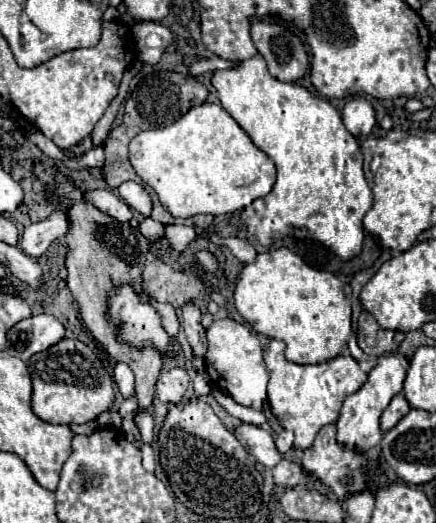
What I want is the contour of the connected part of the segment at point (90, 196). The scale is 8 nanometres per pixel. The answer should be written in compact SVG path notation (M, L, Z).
M91 190L91 192L85 194L85 198L89 202L93 202L101 212L113 216L119 222L129 222L129 220L135 218L133 210L119 196L115 196L113 192L107 192L107 190Z

